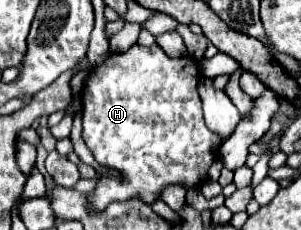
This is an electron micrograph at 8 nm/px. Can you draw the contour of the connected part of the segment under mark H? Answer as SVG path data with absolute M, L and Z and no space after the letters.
M135 44L123 54L109 54L103 64L91 70L81 96L83 140L99 164L117 168L125 178L125 182L115 182L111 178L99 180L99 186L89 194L95 210L103 210L107 204L127 198L139 198L151 204L157 198L159 190L167 184L183 184L185 188L193 188L207 180L207 170L217 158L221 138L203 122L201 98L197 94L199 80L201 72L195 60L191 60L189 56L169 58L157 44Z

